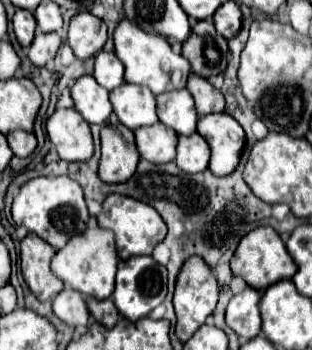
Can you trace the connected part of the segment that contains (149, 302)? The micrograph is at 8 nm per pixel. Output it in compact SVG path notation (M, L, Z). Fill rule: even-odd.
M131 256L119 262L117 278L115 278L115 292L111 298L117 310L125 318L135 322L139 318L149 316L149 312L165 300L165 294L167 294L167 270L165 266L157 264L151 256Z

